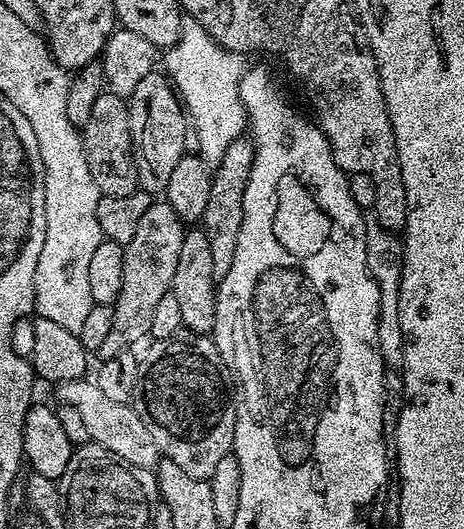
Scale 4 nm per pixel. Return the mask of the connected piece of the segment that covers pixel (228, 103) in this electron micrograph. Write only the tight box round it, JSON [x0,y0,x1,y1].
[164,21,248,168]

